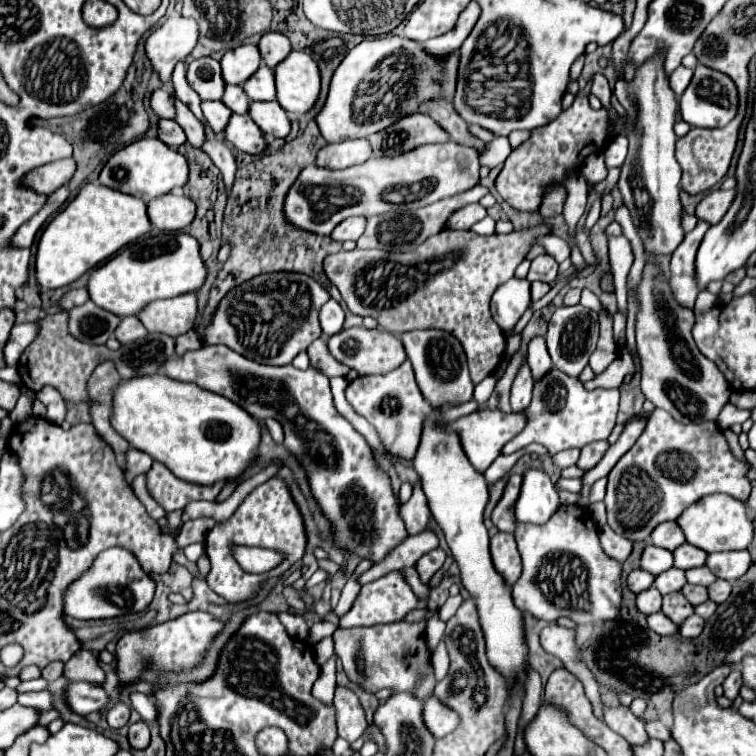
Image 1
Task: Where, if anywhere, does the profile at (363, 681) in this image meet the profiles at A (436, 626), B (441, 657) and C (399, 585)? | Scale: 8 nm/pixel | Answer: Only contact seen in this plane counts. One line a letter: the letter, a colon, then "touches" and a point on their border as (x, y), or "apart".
A: touches (426, 637)
B: touches (433, 666)
C: touches (370, 626)

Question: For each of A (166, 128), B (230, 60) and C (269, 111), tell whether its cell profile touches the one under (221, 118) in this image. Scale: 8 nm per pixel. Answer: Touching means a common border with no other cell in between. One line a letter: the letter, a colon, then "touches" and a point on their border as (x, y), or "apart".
A: apart
B: apart
C: apart

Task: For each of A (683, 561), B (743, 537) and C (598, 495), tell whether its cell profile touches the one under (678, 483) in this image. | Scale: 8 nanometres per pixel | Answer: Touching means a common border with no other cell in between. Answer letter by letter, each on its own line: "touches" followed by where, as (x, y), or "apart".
A: apart
B: touches (709, 494)
C: touches (606, 488)

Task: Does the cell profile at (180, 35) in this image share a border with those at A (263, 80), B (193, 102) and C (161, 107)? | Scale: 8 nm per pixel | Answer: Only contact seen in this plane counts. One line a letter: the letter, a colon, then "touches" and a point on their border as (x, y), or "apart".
A: apart
B: touches (172, 73)
C: touches (168, 91)

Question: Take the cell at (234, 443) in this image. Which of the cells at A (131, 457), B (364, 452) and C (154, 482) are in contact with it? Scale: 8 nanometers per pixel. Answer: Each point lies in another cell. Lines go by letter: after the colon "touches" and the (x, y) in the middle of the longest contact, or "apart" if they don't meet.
A: touches (143, 452)
B: touches (212, 392)
C: touches (185, 480)

